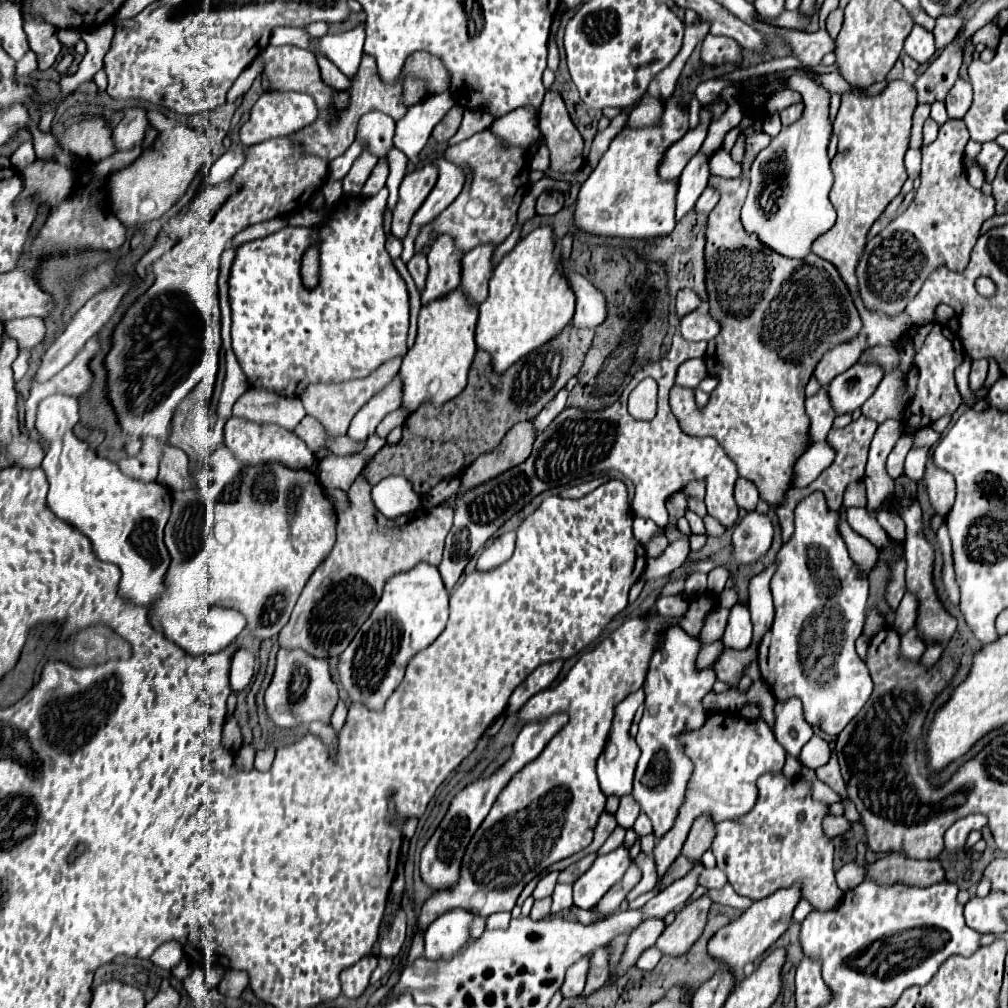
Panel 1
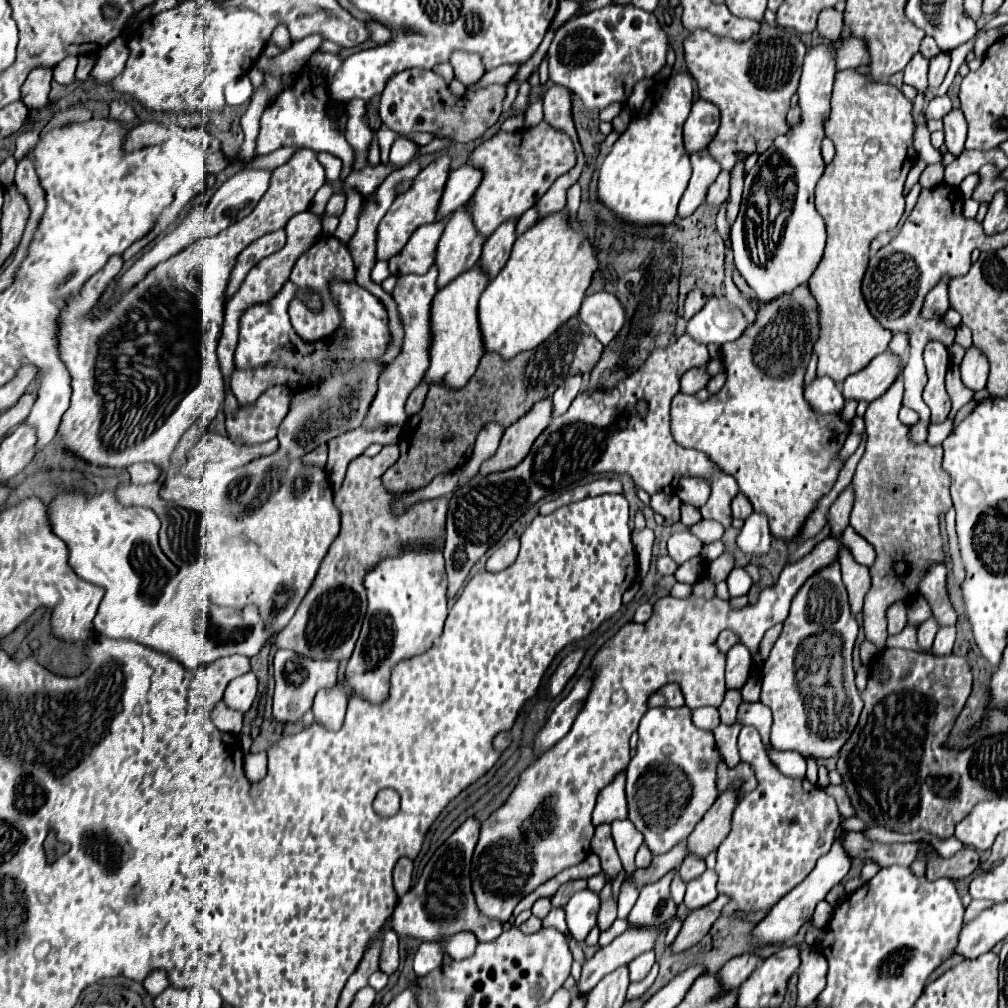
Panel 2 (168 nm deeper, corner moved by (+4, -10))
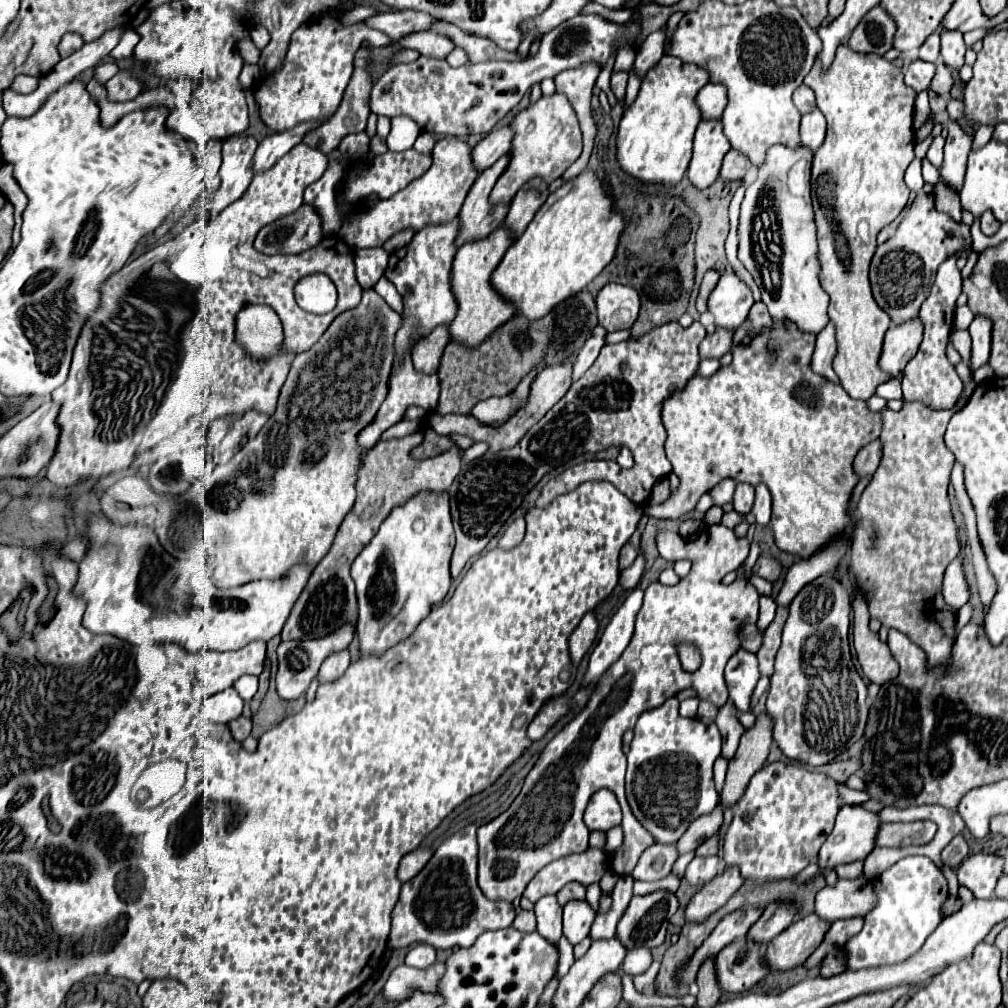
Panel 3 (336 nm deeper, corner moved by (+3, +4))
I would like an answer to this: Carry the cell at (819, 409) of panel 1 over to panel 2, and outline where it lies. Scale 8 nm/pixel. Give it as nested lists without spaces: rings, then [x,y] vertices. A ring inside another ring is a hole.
[[[815,378],[809,388],[805,388],[805,400],[815,414],[839,414],[843,410],[843,396],[839,386],[829,378]]]

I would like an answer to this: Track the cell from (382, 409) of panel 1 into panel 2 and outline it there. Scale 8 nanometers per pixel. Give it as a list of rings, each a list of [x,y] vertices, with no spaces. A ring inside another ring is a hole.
[[[433,266],[427,274],[419,276],[419,274],[407,274],[407,276],[399,276],[397,278],[397,286],[393,290],[393,296],[399,304],[399,312],[405,324],[405,342],[403,342],[403,350],[401,356],[397,356],[395,362],[389,364],[389,372],[383,372],[379,378],[379,390],[363,418],[363,428],[367,430],[377,430],[381,426],[391,426],[391,424],[405,424],[407,416],[405,416],[405,400],[411,394],[411,388],[419,386],[421,376],[425,374],[425,364],[429,364],[425,360],[425,340],[429,340],[429,300],[433,300],[435,292],[437,292],[437,268]]]

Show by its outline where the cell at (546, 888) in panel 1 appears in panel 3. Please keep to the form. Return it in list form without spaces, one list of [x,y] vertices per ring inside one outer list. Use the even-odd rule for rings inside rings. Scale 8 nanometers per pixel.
[[[544,896],[534,904],[536,914],[536,930],[550,944],[558,946],[562,936],[562,906],[558,906],[556,896]]]

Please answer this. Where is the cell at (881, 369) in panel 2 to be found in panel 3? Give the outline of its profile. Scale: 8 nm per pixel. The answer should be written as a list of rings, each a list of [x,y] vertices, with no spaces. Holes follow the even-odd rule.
[[[912,318],[904,324],[890,326],[884,338],[884,348],[880,358],[882,370],[888,370],[888,374],[898,376],[918,352],[922,334],[924,334],[924,326],[920,318]]]

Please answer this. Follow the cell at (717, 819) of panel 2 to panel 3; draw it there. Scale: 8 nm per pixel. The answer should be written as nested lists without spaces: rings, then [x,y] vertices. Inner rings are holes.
[[[768,714],[758,716],[756,724],[742,734],[740,748],[728,764],[726,784],[722,792],[722,806],[734,806],[746,790],[746,782],[762,768],[772,744],[774,722]]]

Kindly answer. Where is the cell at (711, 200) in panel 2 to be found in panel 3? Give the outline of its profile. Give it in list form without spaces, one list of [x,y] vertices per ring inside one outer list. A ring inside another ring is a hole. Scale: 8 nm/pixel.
[[[730,150],[724,158],[722,170],[720,170],[720,178],[726,180],[742,180],[744,174],[750,170],[752,162],[746,158],[746,154],[738,152],[738,150]]]

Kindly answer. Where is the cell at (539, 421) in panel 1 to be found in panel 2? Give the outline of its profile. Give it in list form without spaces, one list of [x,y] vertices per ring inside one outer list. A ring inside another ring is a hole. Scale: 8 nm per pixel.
[[[571,376],[557,392],[551,396],[553,400],[553,416],[559,416],[567,412],[569,404],[575,400],[575,396],[581,392],[581,376]]]

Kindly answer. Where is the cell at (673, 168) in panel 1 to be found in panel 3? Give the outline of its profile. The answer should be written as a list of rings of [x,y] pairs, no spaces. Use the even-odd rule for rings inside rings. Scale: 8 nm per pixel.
[[[706,84],[700,92],[698,92],[698,106],[702,110],[702,118],[720,118],[726,104],[728,104],[728,98],[726,98],[726,86],[724,84]]]

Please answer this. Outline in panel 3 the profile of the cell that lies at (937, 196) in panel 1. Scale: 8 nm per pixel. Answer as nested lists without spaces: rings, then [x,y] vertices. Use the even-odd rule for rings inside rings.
[[[918,194],[896,234],[888,242],[880,244],[872,258],[870,284],[876,304],[892,318],[894,324],[908,322],[918,316],[918,310],[934,284],[936,268],[950,258],[950,254],[968,252],[970,244],[972,238],[966,224],[958,224],[948,214],[938,212],[934,208],[932,194]]]

